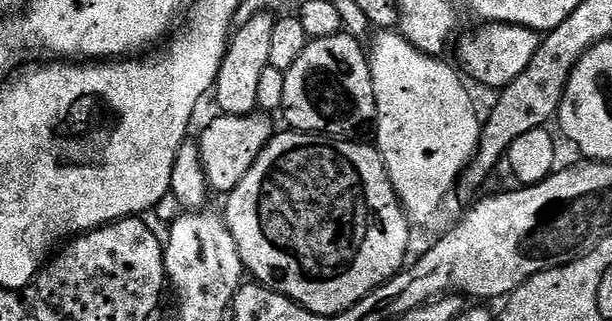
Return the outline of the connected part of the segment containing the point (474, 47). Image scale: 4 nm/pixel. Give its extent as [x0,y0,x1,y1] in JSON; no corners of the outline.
[456,23,542,91]

